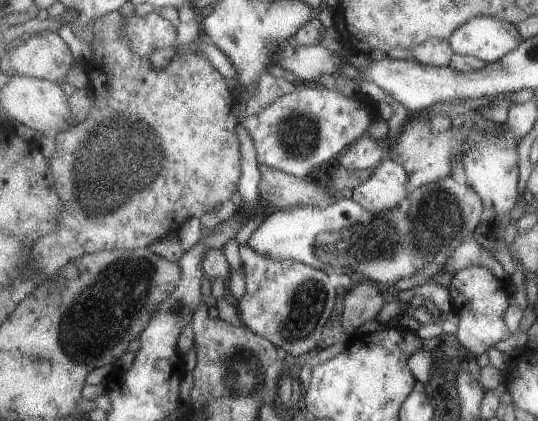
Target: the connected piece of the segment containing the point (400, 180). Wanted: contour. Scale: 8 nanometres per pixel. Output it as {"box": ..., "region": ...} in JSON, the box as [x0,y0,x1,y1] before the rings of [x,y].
{"box":[352,157,409,215],"region":[[[387,157],[374,168],[374,175],[353,191],[352,198],[374,215],[392,211],[409,197],[409,178],[400,163]]]}

